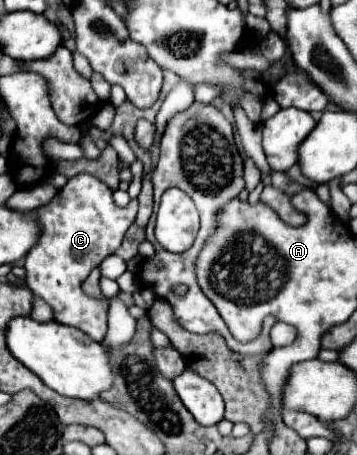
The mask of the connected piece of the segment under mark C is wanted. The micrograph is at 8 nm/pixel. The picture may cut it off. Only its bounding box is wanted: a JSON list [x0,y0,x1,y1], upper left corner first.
[26,171,152,341]

